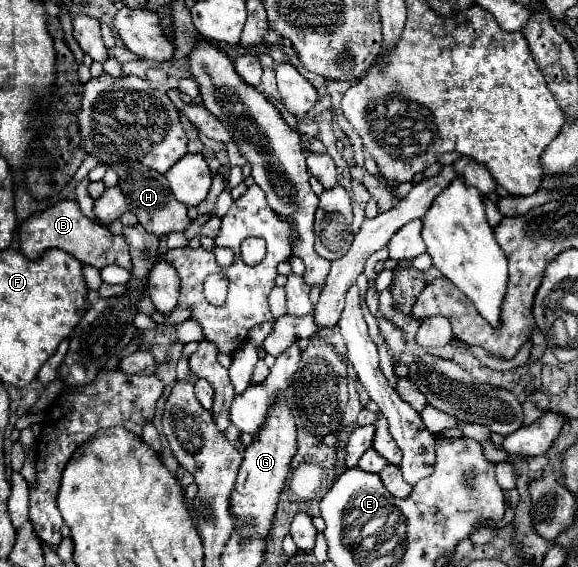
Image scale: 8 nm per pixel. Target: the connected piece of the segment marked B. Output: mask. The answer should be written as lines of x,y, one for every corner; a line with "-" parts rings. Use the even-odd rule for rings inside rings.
70,199
58,201
58,203
50,205
48,209
30,215
18,227
18,245
20,245
20,251
30,259
36,259
46,249
58,247
58,249
64,249
70,255
78,257
84,265
92,265
96,269
102,269
106,265
118,265
118,267
132,271
132,261
130,261
130,253
128,253
128,245
126,245
124,237
110,233
108,227
86,217
80,211
78,203
70,201

